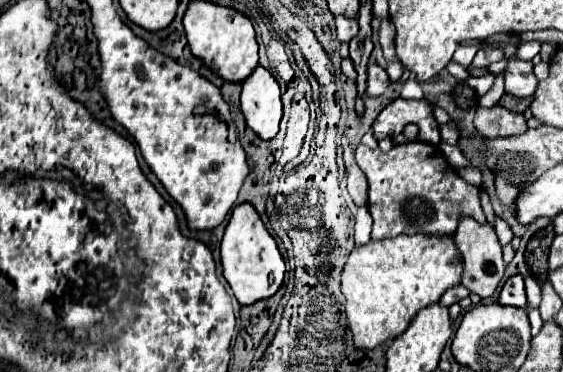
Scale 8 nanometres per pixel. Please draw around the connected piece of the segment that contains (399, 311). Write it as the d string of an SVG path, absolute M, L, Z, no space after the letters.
M399 234L397 238L389 240L371 240L365 246L355 246L355 250L349 254L349 260L341 274L341 290L347 298L345 302L345 314L349 320L349 328L353 332L353 340L357 348L375 348L387 338L399 336L407 330L411 320L417 316L421 308L427 308L443 296L447 288L453 288L461 282L463 276L463 256L455 246L453 234Z

